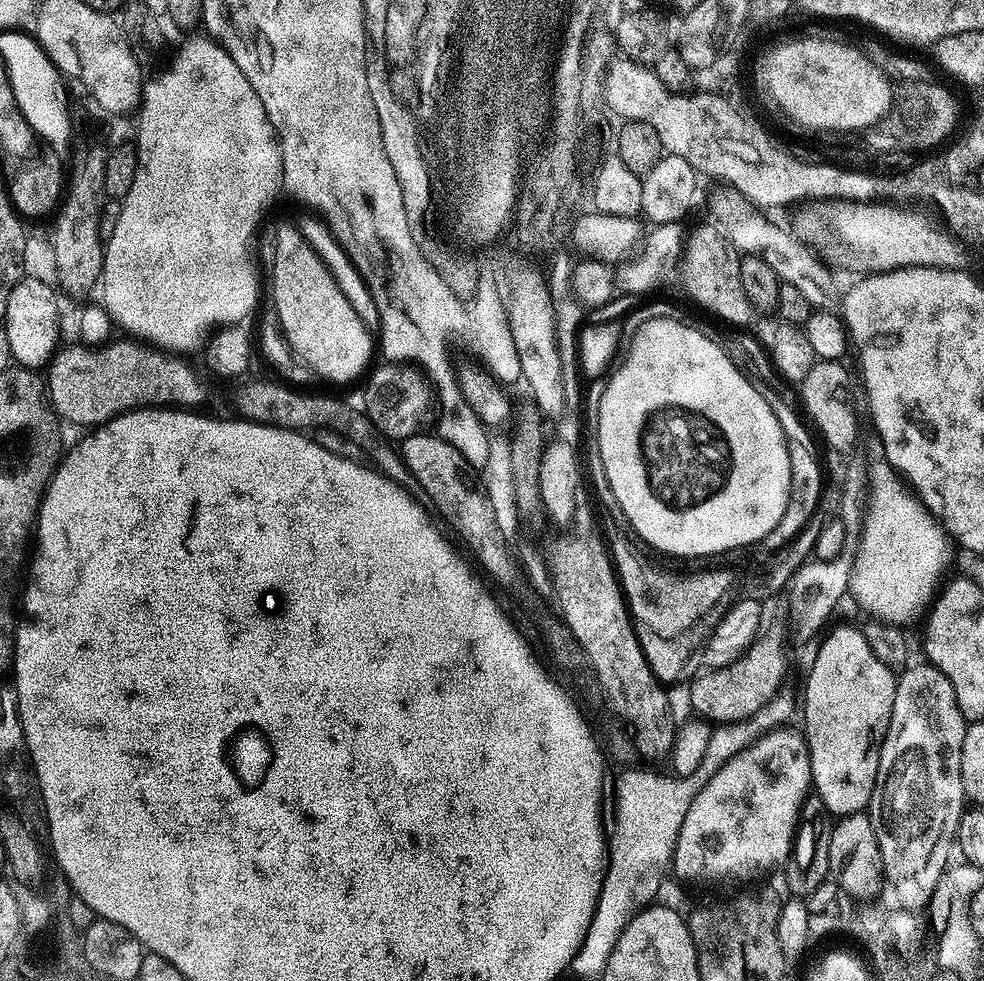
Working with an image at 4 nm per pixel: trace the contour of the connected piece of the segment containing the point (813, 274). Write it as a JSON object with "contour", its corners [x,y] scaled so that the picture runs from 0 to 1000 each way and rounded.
{"contour":[[[737,189],[734,197],[724,200],[726,212],[724,220],[727,231],[739,247],[755,260],[774,263],[789,279],[794,288],[807,291],[830,317],[850,318],[857,311],[857,301],[853,295],[845,272],[822,251],[805,238],[787,228],[775,215],[768,213],[752,195]]]}

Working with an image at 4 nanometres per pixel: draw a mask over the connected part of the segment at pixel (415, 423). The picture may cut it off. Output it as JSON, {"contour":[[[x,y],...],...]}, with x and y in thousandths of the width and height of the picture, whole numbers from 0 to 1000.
{"contour":[[[390,369],[387,370],[387,375],[379,381],[375,382],[374,397],[370,400],[370,412],[374,424],[380,430],[382,437],[393,444],[399,451],[409,451],[415,444],[422,444],[428,439],[427,436],[435,428],[435,423],[440,423],[441,420],[441,396],[437,390],[436,384],[432,382],[426,374],[420,373],[415,369]]]}

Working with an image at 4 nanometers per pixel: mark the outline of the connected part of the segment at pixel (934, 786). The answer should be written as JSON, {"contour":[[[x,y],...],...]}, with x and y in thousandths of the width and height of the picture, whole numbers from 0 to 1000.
{"contour":[[[942,675],[929,677],[930,676],[920,680],[918,684],[914,686],[911,694],[909,724],[904,728],[902,747],[894,761],[892,793],[888,797],[888,809],[884,813],[884,818],[880,825],[880,831],[884,834],[884,838],[888,842],[888,854],[892,854],[892,866],[896,871],[898,896],[904,909],[907,905],[907,913],[913,919],[911,922],[914,923],[920,931],[931,930],[934,926],[937,926],[937,928],[942,927],[947,917],[947,913],[953,909],[954,903],[952,902],[955,899],[955,895],[957,899],[957,892],[960,890],[961,884],[965,878],[965,871],[963,871],[963,867],[965,867],[966,864],[968,867],[970,864],[970,853],[972,850],[972,843],[976,841],[976,831],[982,826],[982,814],[978,803],[977,768],[978,754],[982,749],[984,738],[980,733],[978,724],[974,724],[974,716],[970,712],[970,699],[965,699],[965,691],[961,691],[961,687],[957,687],[957,683],[953,683]]]}

